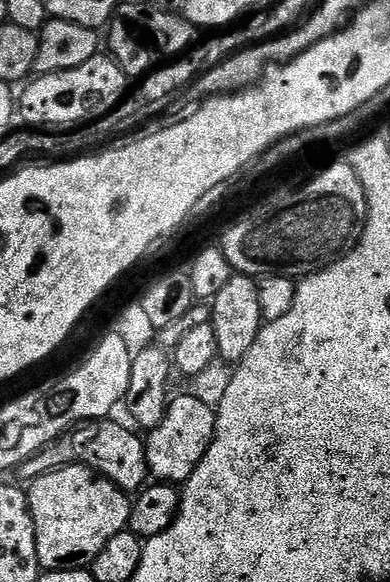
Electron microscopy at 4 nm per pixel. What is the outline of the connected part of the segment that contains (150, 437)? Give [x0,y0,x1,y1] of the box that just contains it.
[144,396,217,483]

